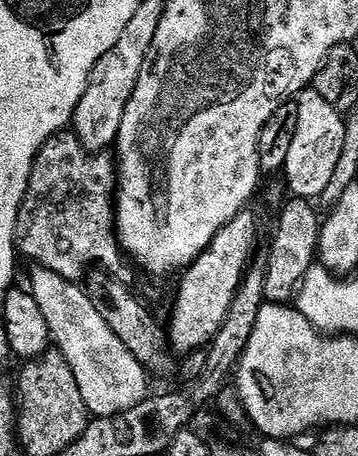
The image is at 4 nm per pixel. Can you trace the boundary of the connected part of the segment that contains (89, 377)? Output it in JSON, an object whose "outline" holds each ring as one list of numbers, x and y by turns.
{"outline":[[38,266,30,270,30,294,37,298,37,306,41,306,41,314,51,331,54,347,72,367,90,415,101,417,121,414,146,399,149,395,147,369,137,362,137,358,133,358,133,354,129,354,125,342,121,342,121,338,109,330,109,322,97,314,97,306,93,306,86,287,61,278,61,274,53,274,53,270]]}

